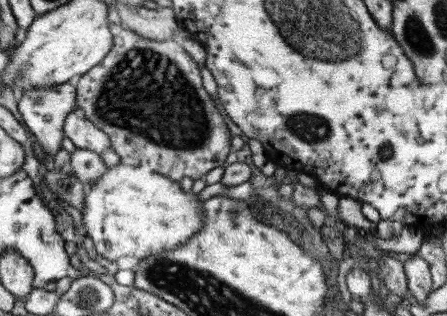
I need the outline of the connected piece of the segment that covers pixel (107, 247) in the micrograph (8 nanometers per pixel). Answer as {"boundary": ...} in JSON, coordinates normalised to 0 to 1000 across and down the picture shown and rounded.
{"boundary":[[[273,513],[237,528],[201,592],[188,592],[188,604],[181,674],[188,728],[206,763],[215,801],[251,829],[273,810],[318,826],[336,807],[367,807],[376,794],[389,794],[391,782],[443,744],[461,693],[452,677],[452,642],[443,636],[441,617],[427,604],[407,604],[389,570],[371,557],[331,544],[320,532],[284,525]]]}

